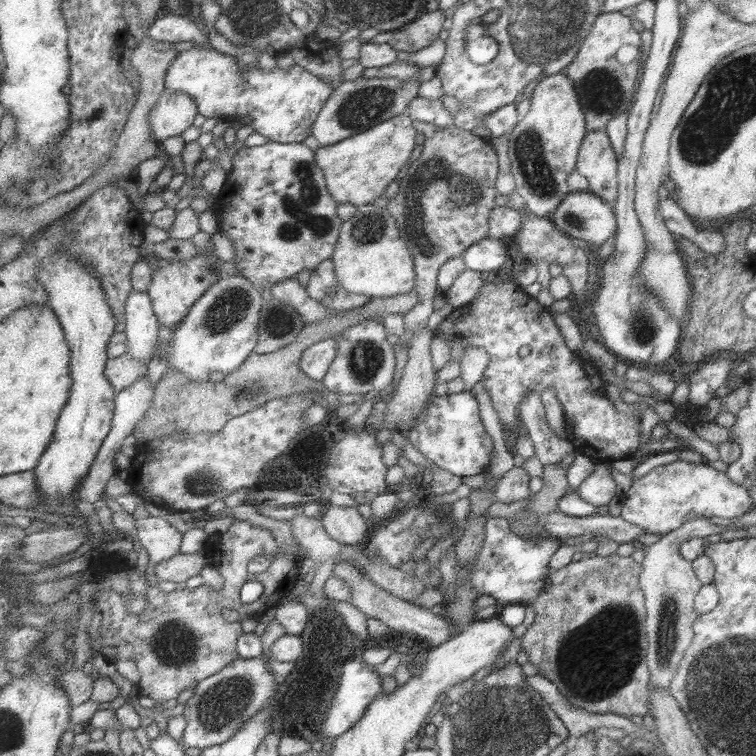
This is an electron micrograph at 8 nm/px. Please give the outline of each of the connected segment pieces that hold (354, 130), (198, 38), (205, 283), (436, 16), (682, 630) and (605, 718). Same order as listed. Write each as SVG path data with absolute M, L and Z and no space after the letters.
M439 66L422 67L420 79L404 82L396 77L368 78L345 81L332 95L314 124L314 136L323 146L342 142L351 136L366 132L376 125L408 112L412 100L418 97L423 81L438 77Z
M169 12L166 16L152 24L150 36L158 42L190 42L204 45L210 41L210 36L198 26L190 16L178 16Z
M210 242L206 254L202 252L196 258L186 262L170 262L168 266L156 271L149 293L152 295L154 308L161 320L161 325L166 325L174 330L186 319L198 300L216 282L220 282L224 278L222 271L218 271L218 262L220 262L220 258L218 258L218 254L214 254L214 248Z
M446 11L426 12L413 23L396 31L382 31L375 38L364 41L375 44L390 44L399 51L419 52L433 46L444 32L444 20L449 18Z
M697 517L690 520L677 530L667 532L660 537L656 543L643 547L645 552L642 561L642 572L640 575L640 586L645 596L645 605L647 608L647 668L650 671L650 682L648 682L648 690L650 689L668 689L670 691L670 681L678 671L678 664L682 661L684 651L690 646L690 640L694 639L694 621L698 618L699 613L695 610L695 598L698 591L703 585L698 580L691 560L686 560L680 555L680 546L692 538L706 538L711 534L722 532L722 527L711 524L705 517Z
M540 674L529 676L528 682L532 687L538 689L542 696L550 703L552 710L562 719L562 723L568 730L573 740L576 740L582 734L592 730L607 731L610 728L620 728L628 734L638 734L642 740L654 740L652 730L646 725L636 725L630 720L630 716L624 716L620 713L590 713L586 709L580 709L560 692L558 685L550 681L546 676Z

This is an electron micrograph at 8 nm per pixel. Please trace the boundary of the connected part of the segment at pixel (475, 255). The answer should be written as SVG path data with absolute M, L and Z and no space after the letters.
M488 237L470 247L464 256L470 269L496 273L508 260L508 248L502 239Z

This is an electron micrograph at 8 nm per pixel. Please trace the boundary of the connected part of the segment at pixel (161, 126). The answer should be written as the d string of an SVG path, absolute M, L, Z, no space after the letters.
M167 88L151 114L155 137L163 142L184 134L190 126L194 126L198 114L200 105L194 96Z

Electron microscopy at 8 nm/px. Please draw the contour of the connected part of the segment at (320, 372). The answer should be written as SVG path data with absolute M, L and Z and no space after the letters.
M336 337L314 344L303 356L302 369L305 370L307 376L323 381L337 359L338 350L338 339Z

